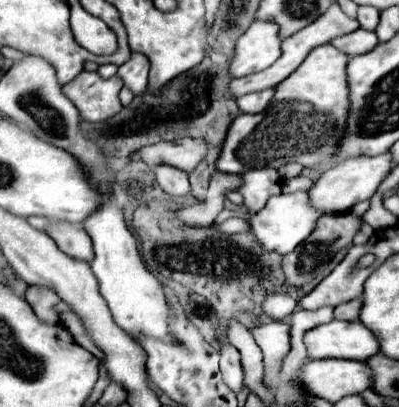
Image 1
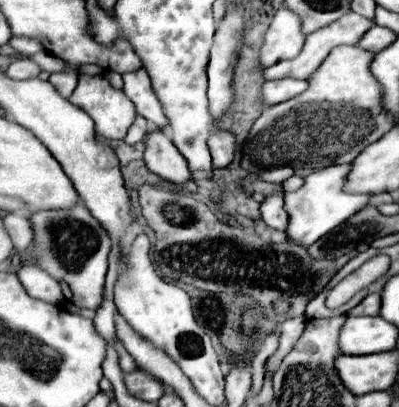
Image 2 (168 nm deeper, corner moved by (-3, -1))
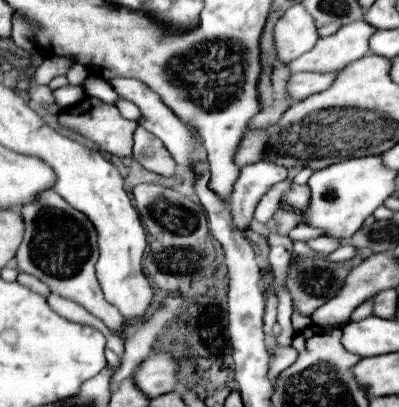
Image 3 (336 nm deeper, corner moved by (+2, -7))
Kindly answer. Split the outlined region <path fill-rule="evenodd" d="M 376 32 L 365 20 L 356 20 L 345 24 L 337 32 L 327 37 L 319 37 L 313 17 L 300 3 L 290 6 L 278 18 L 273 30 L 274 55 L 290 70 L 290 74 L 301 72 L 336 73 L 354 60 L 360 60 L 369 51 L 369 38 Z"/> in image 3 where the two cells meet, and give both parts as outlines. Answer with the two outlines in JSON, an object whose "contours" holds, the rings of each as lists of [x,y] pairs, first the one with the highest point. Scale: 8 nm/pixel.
{"contours":[[[[300,3],[278,18],[273,30],[274,55],[284,65],[313,49],[319,35],[313,17]]],[[[365,20],[345,24],[331,36],[320,37],[313,49],[286,64],[290,74],[301,72],[336,73],[369,51],[369,38],[376,32]]]]}

